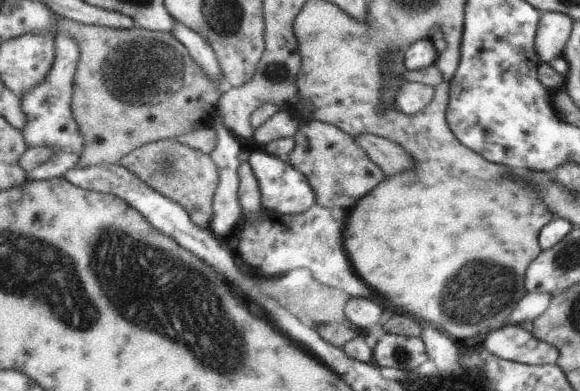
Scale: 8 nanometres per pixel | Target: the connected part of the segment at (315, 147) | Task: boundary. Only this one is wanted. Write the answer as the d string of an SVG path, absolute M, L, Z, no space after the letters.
M307 121L297 128L294 140L297 145L289 155L289 163L309 179L317 204L349 209L385 177L379 167L369 163L366 153L352 141L351 135L333 125Z

